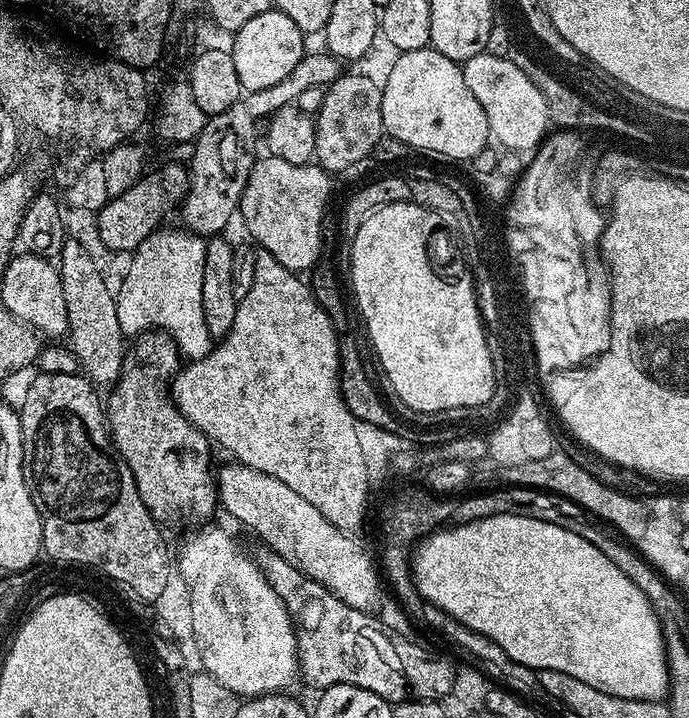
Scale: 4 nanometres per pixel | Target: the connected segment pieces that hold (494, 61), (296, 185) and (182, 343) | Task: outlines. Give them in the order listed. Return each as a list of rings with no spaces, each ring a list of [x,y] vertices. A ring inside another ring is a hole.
[[[486,50],[466,60],[462,70],[466,86],[470,86],[471,93],[478,99],[487,116],[491,137],[510,150],[525,154],[535,151],[549,131],[550,114],[544,111],[540,94],[528,82],[529,73],[513,59],[490,55]],[[515,77],[518,80],[514,80]]]
[[[271,154],[261,155],[250,170],[246,190],[242,190],[239,219],[244,219],[244,228],[253,236],[251,239],[263,251],[274,254],[286,270],[308,274],[321,263],[320,235],[324,232],[324,211],[332,196],[332,180],[315,162],[295,164]]]
[[[161,227],[148,235],[131,253],[128,273],[115,293],[118,326],[125,337],[145,332],[167,332],[176,351],[189,361],[210,354],[214,341],[202,315],[202,266],[206,266],[205,237],[195,236],[183,227]]]

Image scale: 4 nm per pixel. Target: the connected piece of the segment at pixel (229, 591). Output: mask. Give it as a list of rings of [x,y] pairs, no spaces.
[[[204,526],[193,536],[188,536],[184,540],[184,545],[180,548],[180,576],[184,579],[183,585],[186,587],[189,596],[188,607],[191,611],[191,626],[196,629],[196,636],[199,637],[200,649],[199,653],[203,653],[203,661],[207,661],[208,670],[215,673],[218,682],[222,682],[222,686],[226,686],[226,690],[230,690],[234,695],[241,698],[255,698],[257,696],[271,696],[273,694],[287,693],[287,688],[292,688],[298,684],[300,676],[300,659],[296,653],[296,625],[292,623],[292,616],[286,610],[286,606],[282,602],[282,598],[278,594],[274,594],[274,590],[270,586],[270,582],[264,577],[264,571],[260,569],[260,565],[256,563],[251,555],[244,553],[244,548],[227,532],[224,528],[212,528],[213,526]]]

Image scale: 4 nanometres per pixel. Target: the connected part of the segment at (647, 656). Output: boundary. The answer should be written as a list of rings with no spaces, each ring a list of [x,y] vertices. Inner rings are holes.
[[[510,513],[494,514],[478,521],[453,523],[451,526],[444,526],[429,533],[416,544],[411,553],[411,566],[413,581],[424,601],[440,608],[446,615],[452,616],[461,626],[498,642],[498,646],[502,646],[502,650],[506,650],[506,654],[510,654],[514,662],[533,670],[561,671],[563,674],[578,678],[587,686],[605,691],[606,694],[616,695],[618,698],[663,701],[669,695],[668,659],[665,656],[662,621],[652,609],[644,589],[637,581],[626,578],[626,574],[614,566],[610,555],[602,554],[598,546],[586,542],[586,538],[578,538],[578,534],[566,530],[562,525],[539,521],[537,517],[515,516]]]

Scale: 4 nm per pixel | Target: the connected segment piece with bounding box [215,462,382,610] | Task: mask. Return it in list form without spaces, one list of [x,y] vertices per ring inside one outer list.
[[[239,462],[219,465],[216,477],[218,504],[224,508],[244,528],[249,528],[261,541],[277,552],[290,566],[294,566],[311,580],[316,580],[326,590],[330,590],[339,600],[352,608],[371,609],[371,604],[380,596],[381,573],[377,565],[372,565],[368,552],[355,539],[355,535],[336,528],[326,518],[322,518],[315,506],[310,506],[290,486],[262,474]]]

